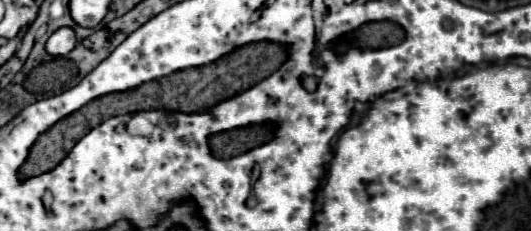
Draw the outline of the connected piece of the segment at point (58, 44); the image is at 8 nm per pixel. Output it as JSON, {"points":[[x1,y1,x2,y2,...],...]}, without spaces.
{"points":[[61,27,47,39,47,53,55,55,55,57,67,55,69,51,73,51,75,43,77,43,75,31,71,27]]}

